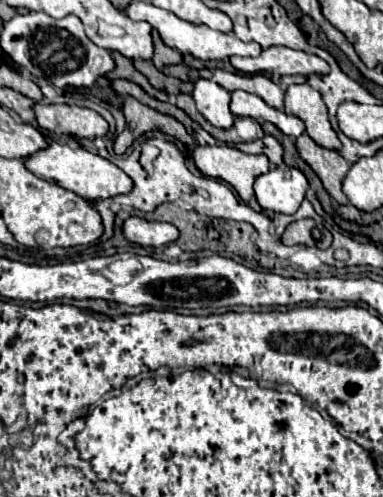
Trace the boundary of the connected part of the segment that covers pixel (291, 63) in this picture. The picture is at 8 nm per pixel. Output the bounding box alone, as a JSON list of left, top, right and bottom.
[230,46,330,76]

